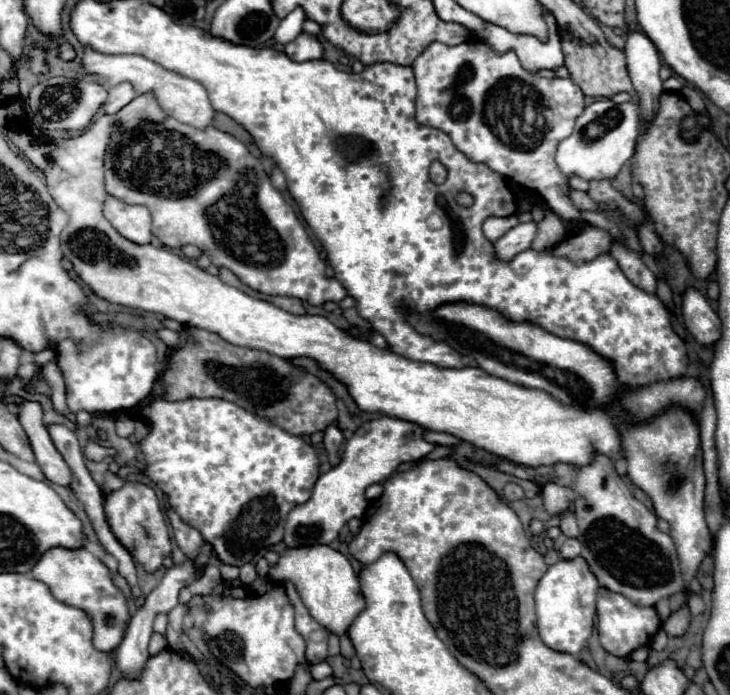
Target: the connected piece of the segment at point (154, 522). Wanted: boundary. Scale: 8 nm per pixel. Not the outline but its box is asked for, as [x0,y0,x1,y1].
[105,483,171,573]

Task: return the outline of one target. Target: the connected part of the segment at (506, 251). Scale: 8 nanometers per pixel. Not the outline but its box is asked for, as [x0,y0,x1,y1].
[495,221,537,259]

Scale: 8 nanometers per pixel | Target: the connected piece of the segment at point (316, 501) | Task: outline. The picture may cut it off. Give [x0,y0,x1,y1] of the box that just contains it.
[283,417,435,549]

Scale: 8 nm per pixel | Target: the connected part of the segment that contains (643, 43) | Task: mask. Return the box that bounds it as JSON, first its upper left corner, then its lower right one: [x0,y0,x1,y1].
[627,33,663,121]

